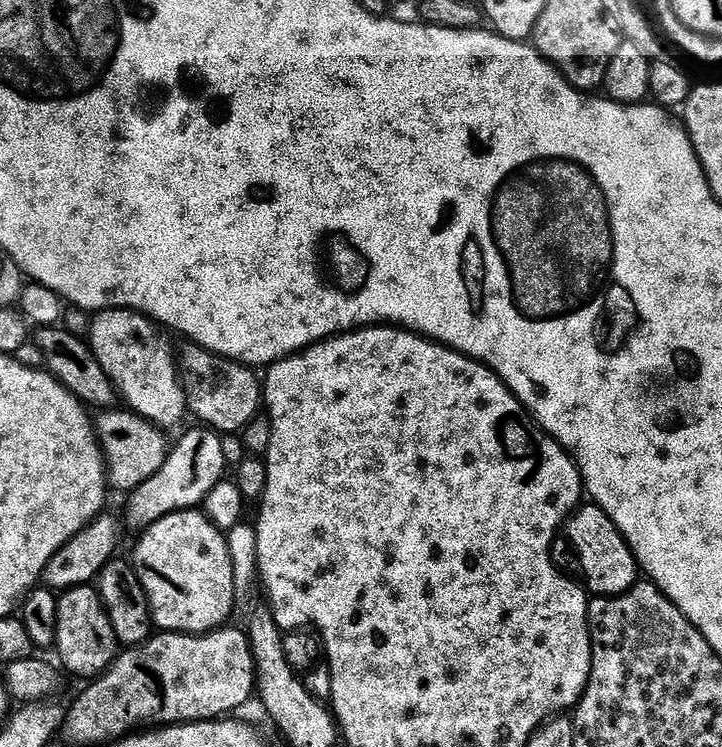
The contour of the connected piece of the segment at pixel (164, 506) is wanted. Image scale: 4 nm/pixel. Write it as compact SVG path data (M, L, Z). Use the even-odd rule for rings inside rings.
M200 431L204 432L186 433L174 444L161 468L153 476L146 478L146 482L127 493L130 527L143 530L166 518L171 512L195 509L213 495L212 487L224 476L224 444L220 441L223 439L215 431Z

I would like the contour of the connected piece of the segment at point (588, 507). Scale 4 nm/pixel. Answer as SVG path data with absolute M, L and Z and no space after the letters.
M588 502L577 507L567 521L567 532L568 540L580 559L580 568L584 571L583 583L593 597L621 596L638 583L636 556L624 541L624 535L618 530L618 526L614 526L611 518L597 504Z

